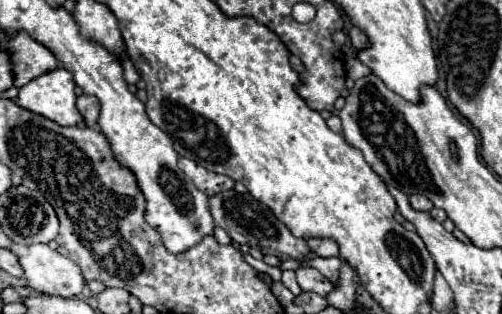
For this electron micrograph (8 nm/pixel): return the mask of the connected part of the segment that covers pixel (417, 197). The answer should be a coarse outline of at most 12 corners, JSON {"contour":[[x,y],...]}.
{"contour":[[421,194],[409,196],[415,210],[429,212],[433,208],[431,200]]}

